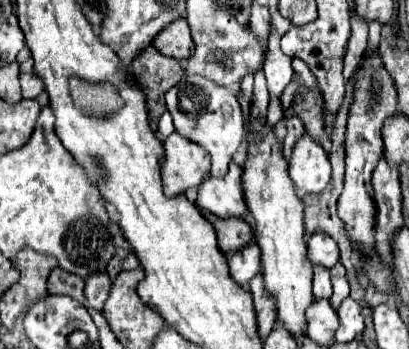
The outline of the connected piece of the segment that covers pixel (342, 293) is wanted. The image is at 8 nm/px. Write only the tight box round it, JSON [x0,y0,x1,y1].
[330,262,350,310]

